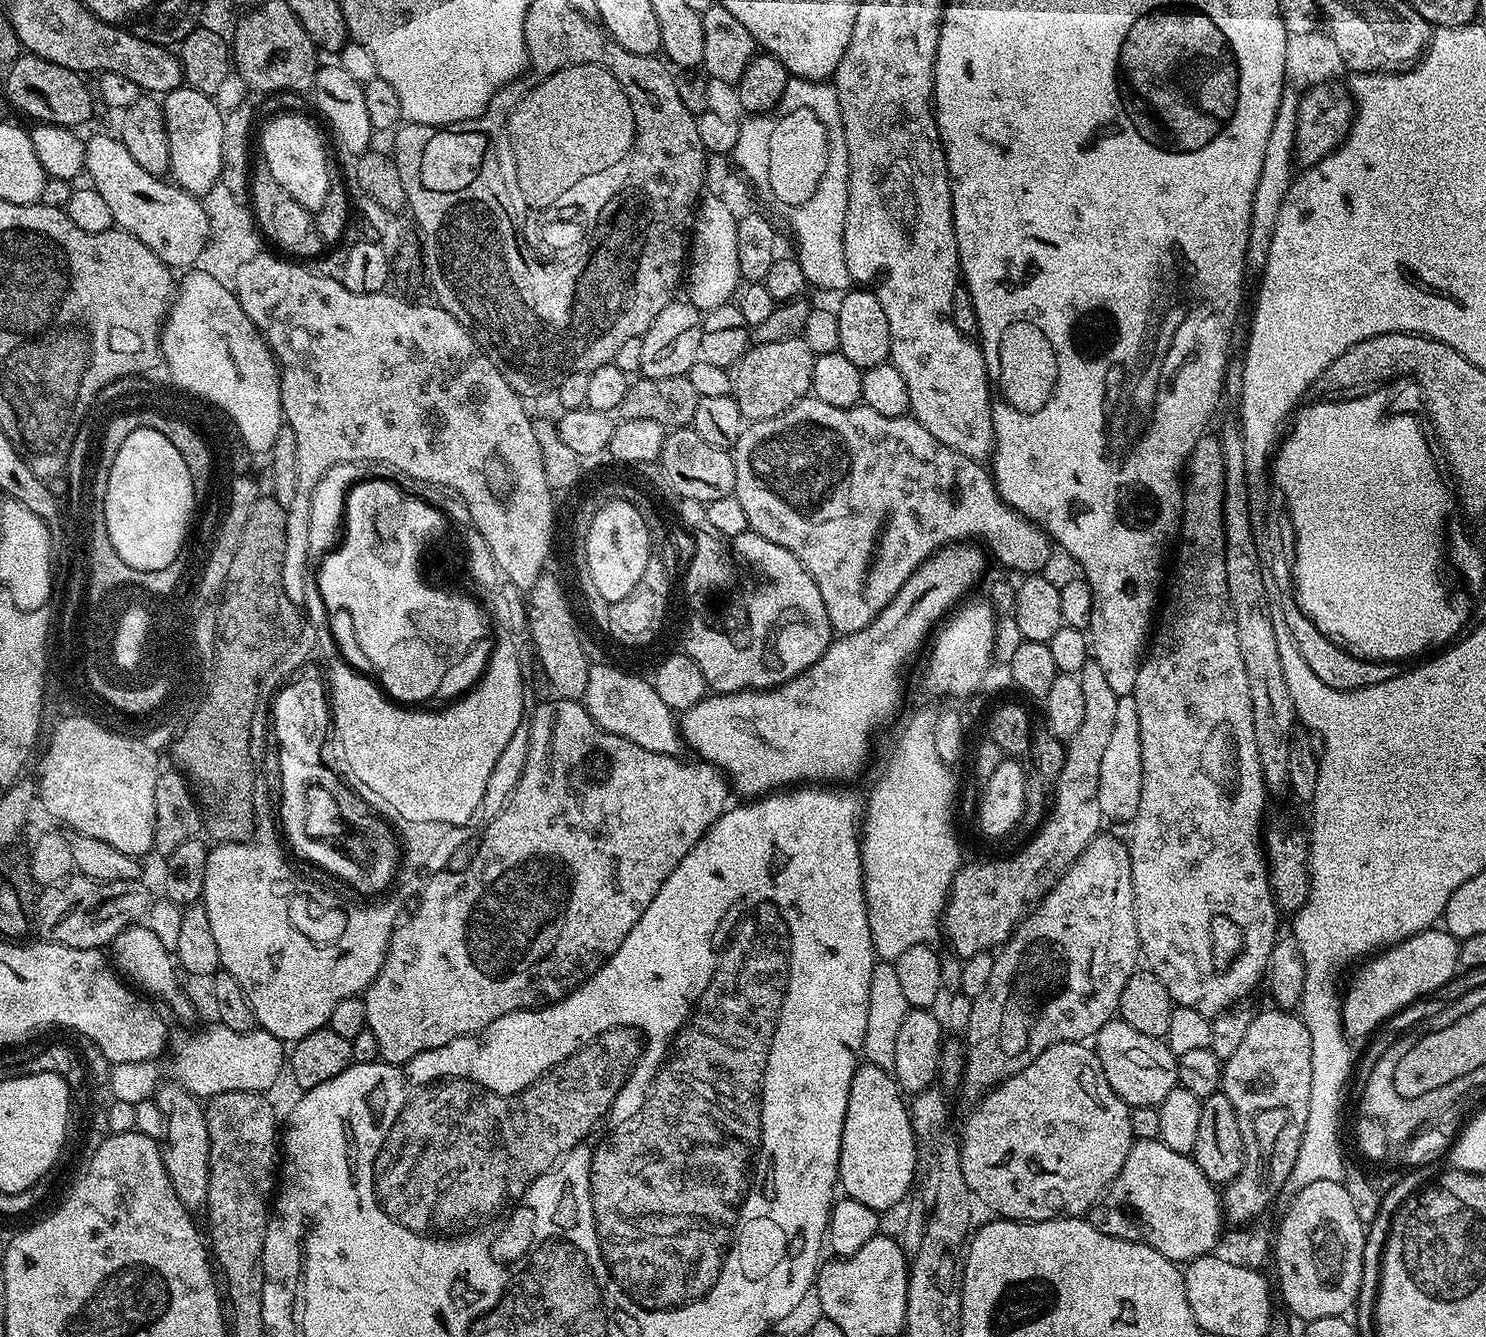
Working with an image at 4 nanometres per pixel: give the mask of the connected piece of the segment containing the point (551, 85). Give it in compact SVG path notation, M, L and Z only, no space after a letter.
M601 64L570 65L550 74L539 82L533 83L532 89L514 106L506 123L508 130L507 147L510 149L510 158L518 158L518 162L514 165L514 177L519 181L519 184L523 184L524 192L527 193L528 200L533 206L534 202L546 202L546 208L548 208L551 200L558 200L558 194L564 190L566 190L566 198L569 199L573 196L571 188L575 188L574 182L578 178L582 181L585 180L585 177L594 174L608 174L612 172L611 168L616 170L621 167L622 158L628 148L628 141L631 139L632 112L628 112L628 100L624 100L624 96L620 96L620 88L616 88L617 83L618 79L614 78L614 74L610 74L610 70L606 70Z

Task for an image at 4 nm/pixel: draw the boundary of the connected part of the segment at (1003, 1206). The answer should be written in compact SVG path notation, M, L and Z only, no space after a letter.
M1062 1042L1061 1044L1051 1044L1030 1066L1018 1070L1010 1078L1006 1078L997 1088L991 1088L989 1092L975 1101L972 1113L964 1120L964 1133L958 1136L960 1146L960 1166L962 1174L965 1176L971 1195L977 1201L980 1200L997 1217L1005 1220L1033 1220L1042 1222L1043 1220L1063 1220L1065 1218L1080 1218L1091 1213L1092 1209L1100 1203L1101 1196L1107 1192L1108 1187L1118 1178L1118 1170L1122 1170L1122 1162L1126 1162L1126 1154L1130 1154L1134 1143L1134 1137L1130 1130L1130 1114L1132 1109L1106 1082L1106 1074L1102 1070L1102 1062L1096 1056L1095 1051L1087 1043Z

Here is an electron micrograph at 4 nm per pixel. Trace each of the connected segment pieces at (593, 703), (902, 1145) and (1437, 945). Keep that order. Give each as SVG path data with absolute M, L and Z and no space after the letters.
M615 663L592 664L586 678L586 694L582 701L584 709L594 718L594 722L605 732L613 732L638 746L642 750L654 750L654 754L666 754L679 757L680 748L685 747L680 735L677 717L671 708L658 698L658 690L654 690L651 679L631 676Z
M861 1063L850 1082L850 1098L842 1126L838 1184L843 1195L862 1202L862 1206L870 1206L875 1212L887 1213L887 1208L902 1203L912 1188L916 1147L918 1141L912 1130L910 1108L895 1076L887 1068Z
M1433 926L1377 951L1360 966L1348 989L1342 992L1340 1020L1344 1023L1344 1034L1349 1038L1371 1037L1396 1013L1403 1013L1407 1004L1412 1006L1431 997L1444 983L1450 982L1460 968L1460 941L1443 927Z

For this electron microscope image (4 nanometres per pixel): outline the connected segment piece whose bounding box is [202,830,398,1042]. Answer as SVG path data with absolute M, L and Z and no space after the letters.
M260 830L246 842L217 843L216 848L213 847L206 858L202 903L206 916L210 918L214 942L218 945L220 967L242 986L256 1015L257 1025L279 1040L295 1042L306 1038L306 1034L325 1027L330 1014L334 1014L334 1006L338 1006L342 998L360 996L367 992L388 956L388 942L392 939L398 919L396 920L396 904L392 900L378 905L377 908L369 906L365 909L368 920L366 933L358 939L360 960L351 960L348 954L342 954L338 950L317 951L312 942L309 943L298 934L293 917L288 917L288 900L293 899L293 894L290 890L288 864L284 861L283 850L280 849L281 837L277 836Z

